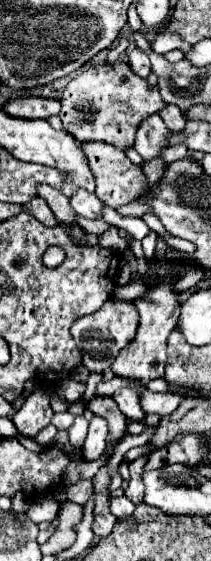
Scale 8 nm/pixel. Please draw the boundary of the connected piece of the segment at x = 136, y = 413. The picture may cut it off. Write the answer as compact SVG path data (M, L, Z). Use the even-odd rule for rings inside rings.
M121 388L113 394L113 400L117 402L119 410L125 414L125 418L135 420L135 422L143 422L145 420L145 412L141 408L141 394L131 390L131 388Z

